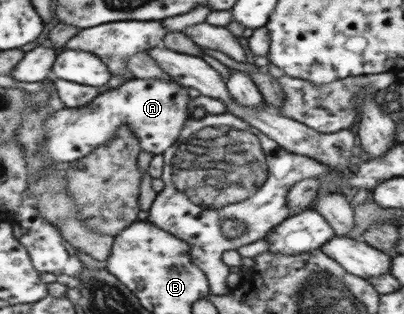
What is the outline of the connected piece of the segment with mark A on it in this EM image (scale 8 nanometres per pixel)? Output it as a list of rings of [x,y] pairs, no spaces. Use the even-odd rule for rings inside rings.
[[[139,79],[124,81],[120,88],[96,96],[86,106],[64,108],[52,112],[44,122],[46,140],[39,146],[40,153],[54,163],[73,162],[88,156],[98,146],[116,138],[118,128],[128,128],[140,143],[142,152],[163,155],[176,143],[186,121],[192,99],[182,85],[170,79]]]

